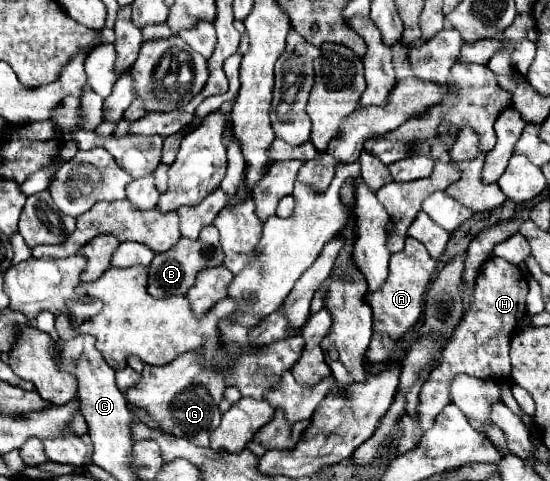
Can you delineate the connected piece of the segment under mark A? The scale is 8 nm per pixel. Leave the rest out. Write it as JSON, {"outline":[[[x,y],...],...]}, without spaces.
{"outline":[[[407,237],[405,249],[391,255],[389,277],[385,285],[367,297],[367,303],[373,309],[373,329],[375,331],[387,333],[393,341],[397,341],[403,333],[407,333],[417,323],[423,311],[423,293],[431,281],[435,267],[437,267],[437,261],[429,257],[425,247],[417,239]]]}

